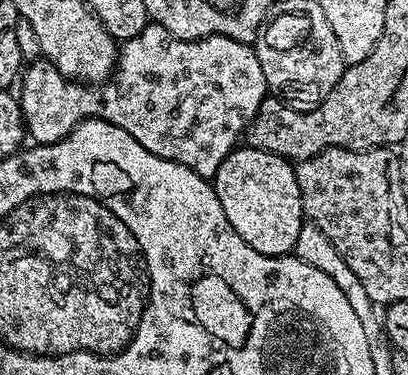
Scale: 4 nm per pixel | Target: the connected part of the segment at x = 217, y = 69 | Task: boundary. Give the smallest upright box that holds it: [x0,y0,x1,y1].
[17,22,269,178]

